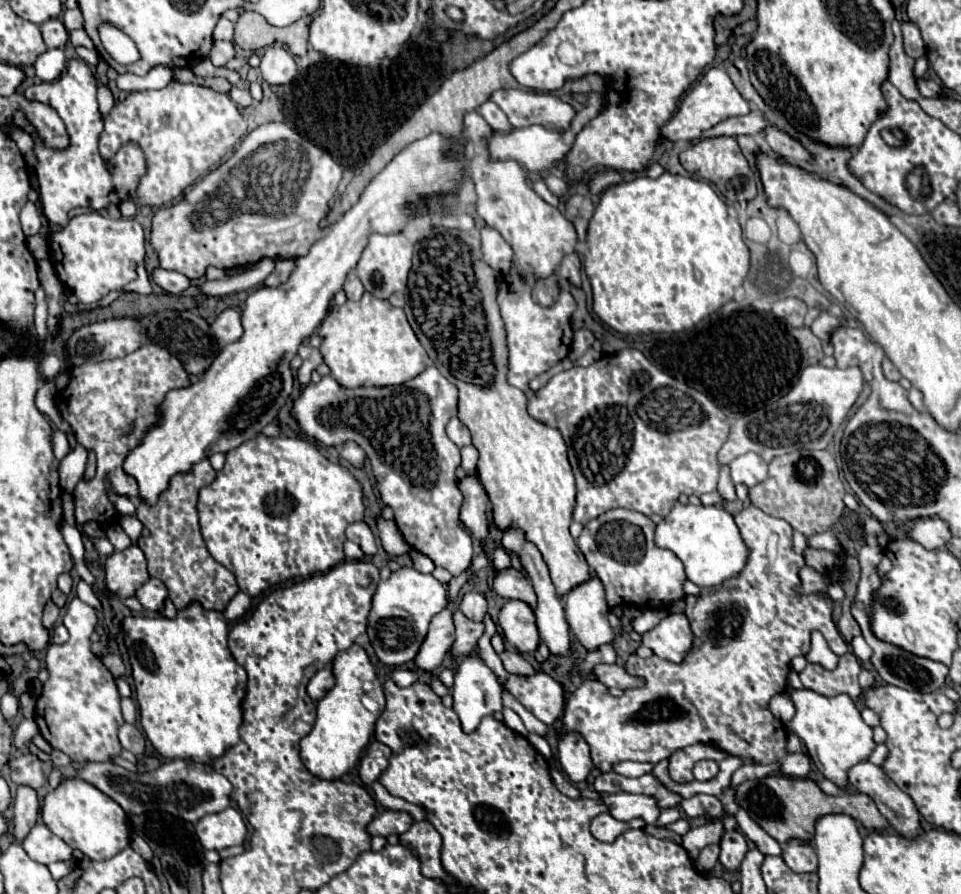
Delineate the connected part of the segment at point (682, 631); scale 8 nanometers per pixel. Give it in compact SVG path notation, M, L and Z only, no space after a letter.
M670 614L642 636L642 644L664 660L680 662L692 646L690 624L684 614Z

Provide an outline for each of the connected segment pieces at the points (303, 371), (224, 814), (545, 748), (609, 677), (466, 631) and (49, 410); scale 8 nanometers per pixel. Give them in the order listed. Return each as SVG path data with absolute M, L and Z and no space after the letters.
M300 346L298 354L302 356L302 366L298 368L298 382L300 384L308 384L310 382L310 374L322 364L322 354L318 352L318 348L310 348L310 346Z
M226 808L222 812L200 818L196 822L196 834L206 850L222 850L244 842L246 824L236 808Z
M532 733L532 736L528 736L528 740L532 742L532 747L539 754L542 754L546 760L550 760L552 758L551 747L544 737Z
M598 664L598 666L594 666L592 672L598 678L598 682L602 682L608 688L616 686L616 688L628 690L628 688L634 688L634 686L642 684L640 678L628 676L628 672L618 664Z
M454 610L452 618L454 618L454 626L456 626L456 640L452 644L452 654L454 656L472 654L478 638L484 634L484 624L468 620L460 610Z
M44 380L44 386L40 386L38 390L38 396L36 396L36 406L38 410L42 410L42 414L46 414L57 429L62 430L64 433L72 431L68 422L66 422L58 408L56 408L56 402L54 402L54 394L56 394L56 388L54 388L54 382L50 380Z

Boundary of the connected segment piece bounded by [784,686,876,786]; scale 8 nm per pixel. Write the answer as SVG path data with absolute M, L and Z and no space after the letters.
M788 686L784 694L796 706L796 716L788 724L790 732L800 736L800 740L806 744L808 756L812 758L816 768L828 780L844 786L848 782L846 778L848 768L866 760L876 746L872 740L872 728L862 720L854 700L848 694L838 694L834 698L828 698L814 690L808 690L808 688L796 690L792 686Z

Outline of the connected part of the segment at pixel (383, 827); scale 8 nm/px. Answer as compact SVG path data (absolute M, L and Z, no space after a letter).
M386 810L386 812L382 812L380 816L376 816L376 818L368 824L366 832L368 832L370 836L388 838L390 834L404 834L404 832L410 828L410 824L412 824L410 814Z

